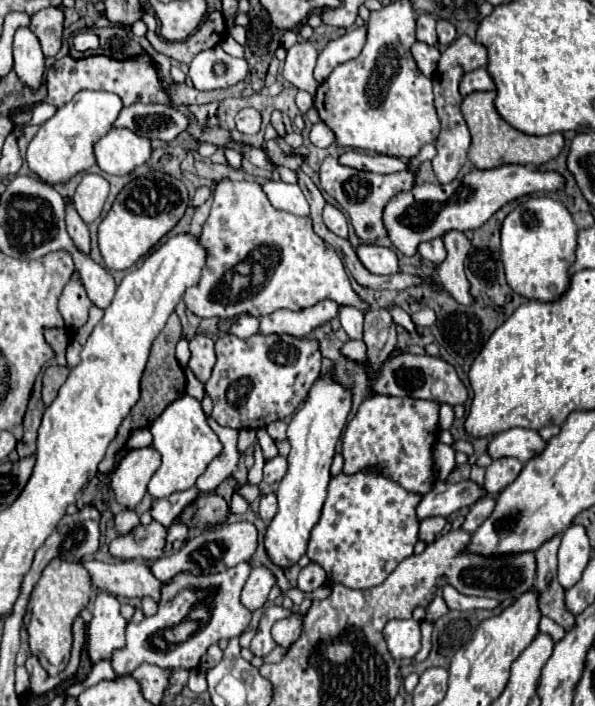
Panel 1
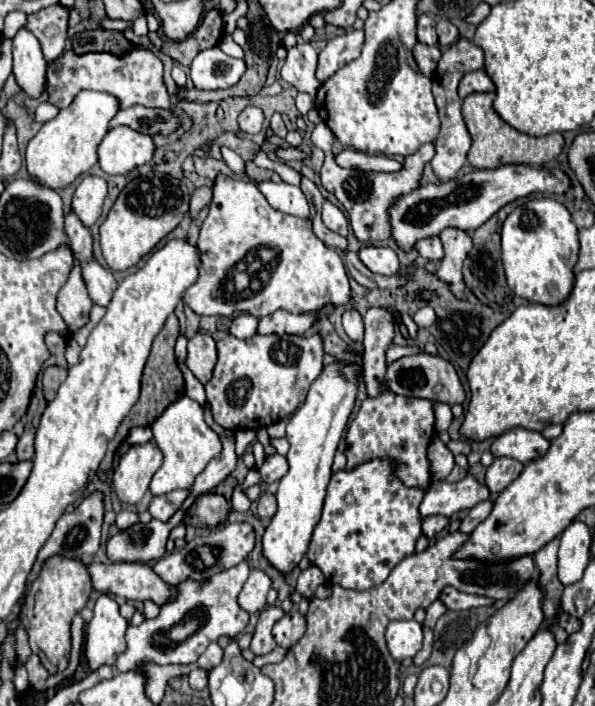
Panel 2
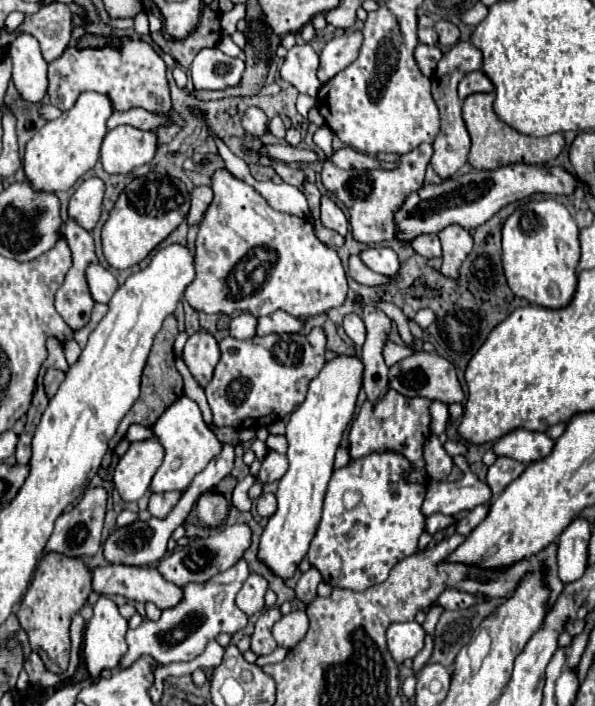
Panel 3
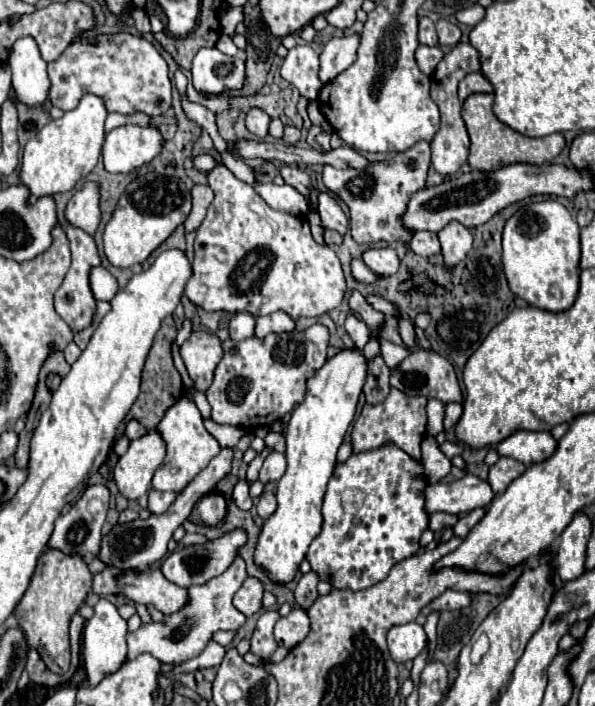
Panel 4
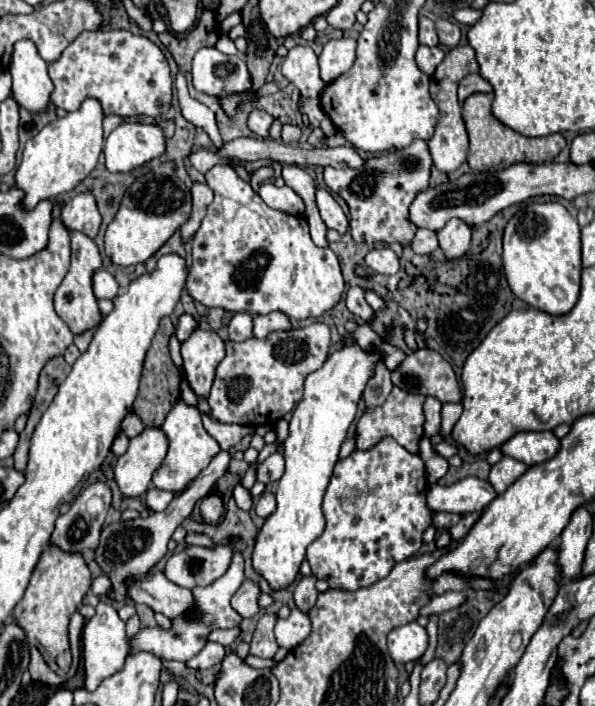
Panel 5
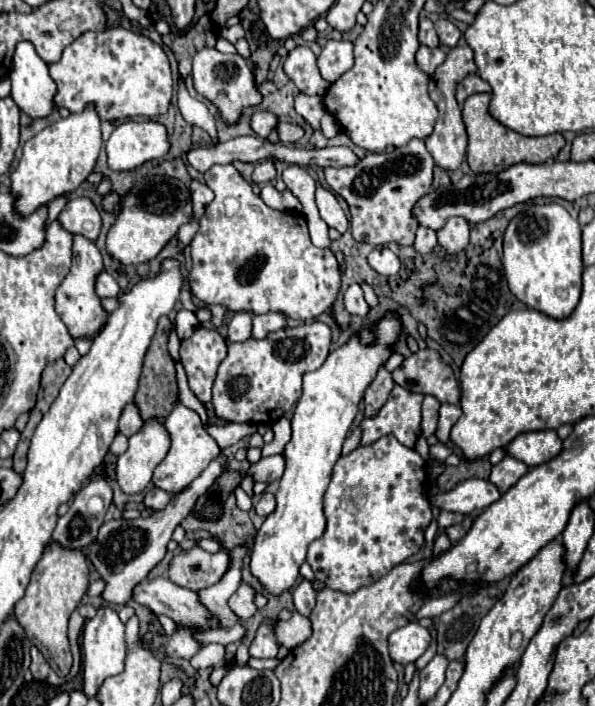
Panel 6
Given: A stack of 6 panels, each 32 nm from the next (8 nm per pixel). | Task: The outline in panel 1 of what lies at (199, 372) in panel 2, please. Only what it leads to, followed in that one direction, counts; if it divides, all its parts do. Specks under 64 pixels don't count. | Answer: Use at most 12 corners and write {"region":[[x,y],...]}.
{"region":[[206,334],[190,340],[188,368],[206,384],[216,364],[214,340]]}

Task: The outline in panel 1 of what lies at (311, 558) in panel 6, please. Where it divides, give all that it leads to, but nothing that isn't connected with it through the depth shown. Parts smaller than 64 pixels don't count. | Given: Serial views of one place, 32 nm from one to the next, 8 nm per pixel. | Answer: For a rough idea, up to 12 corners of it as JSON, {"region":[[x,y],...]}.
{"region":[[374,466],[330,480],[308,558],[382,584],[414,552],[422,494]]}

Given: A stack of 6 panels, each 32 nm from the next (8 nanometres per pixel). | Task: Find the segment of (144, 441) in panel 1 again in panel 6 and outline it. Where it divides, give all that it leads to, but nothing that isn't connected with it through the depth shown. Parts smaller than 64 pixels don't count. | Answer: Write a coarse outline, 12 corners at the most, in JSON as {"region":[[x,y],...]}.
{"region":[[136,402],[124,406],[118,430],[132,436],[142,428]]}

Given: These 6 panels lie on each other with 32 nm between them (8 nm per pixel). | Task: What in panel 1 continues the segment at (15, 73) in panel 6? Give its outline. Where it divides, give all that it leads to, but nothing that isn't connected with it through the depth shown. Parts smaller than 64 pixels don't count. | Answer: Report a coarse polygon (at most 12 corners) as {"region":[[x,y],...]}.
{"region":[[28,28],[14,36],[14,72],[36,92],[44,54]]}

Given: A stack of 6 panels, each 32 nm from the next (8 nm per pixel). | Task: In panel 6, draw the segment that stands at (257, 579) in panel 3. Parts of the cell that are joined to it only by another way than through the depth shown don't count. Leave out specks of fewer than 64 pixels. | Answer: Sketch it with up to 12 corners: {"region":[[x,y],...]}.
{"region":[[248,584],[228,600],[240,620],[248,620],[258,610],[254,590]]}

